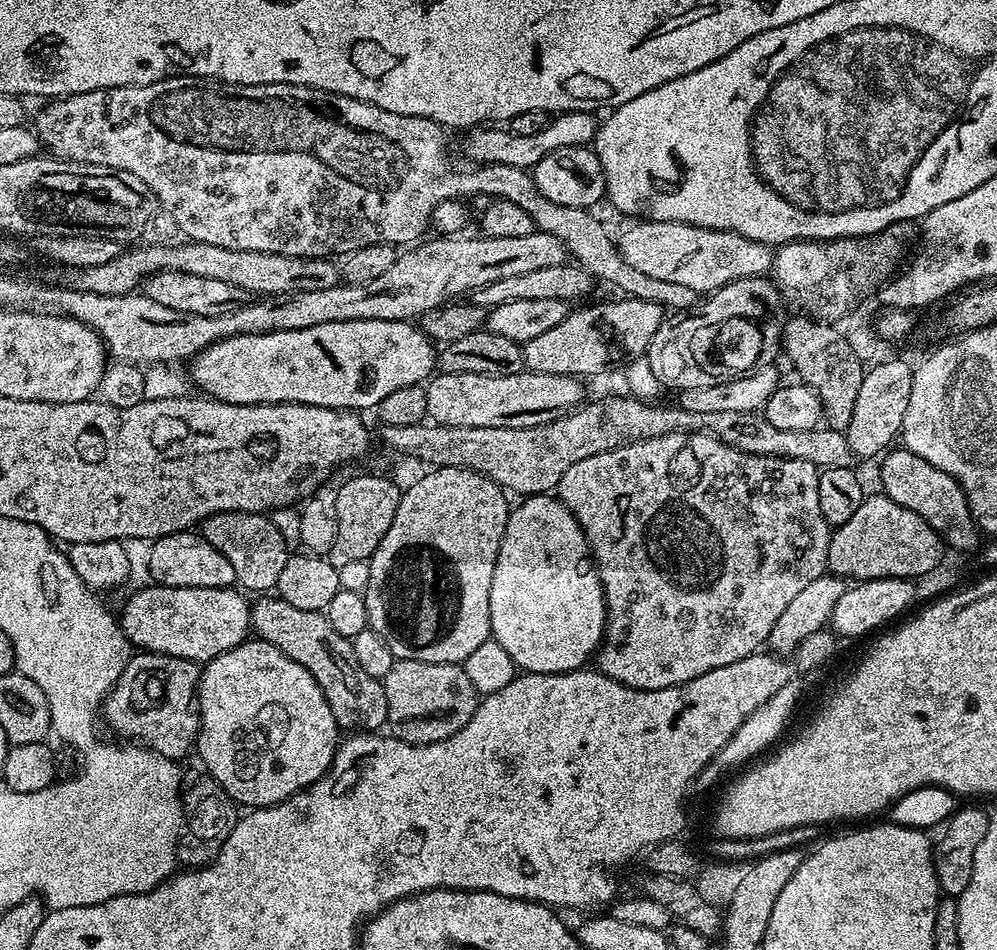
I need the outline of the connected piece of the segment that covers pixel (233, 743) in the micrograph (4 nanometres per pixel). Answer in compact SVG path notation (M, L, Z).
M249 638L243 644L226 650L226 654L218 654L218 658L207 661L203 665L198 685L198 711L200 713L200 733L196 736L195 751L200 752L200 760L204 763L203 771L213 776L222 786L222 790L226 790L226 794L230 794L230 798L235 800L237 805L244 807L245 804L245 809L248 810L274 806L298 794L303 788L308 788L314 782L318 782L318 778L322 778L332 765L332 759L342 740L342 730L336 725L334 710L330 710L330 702L326 702L326 694L322 694L322 686L314 682L314 674L310 674L306 666L294 662L294 658L286 658L286 654L278 650L278 646L259 638Z

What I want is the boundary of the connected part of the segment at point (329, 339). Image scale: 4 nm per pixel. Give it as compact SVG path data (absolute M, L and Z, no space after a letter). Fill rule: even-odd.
M355 320L326 322L306 330L278 330L222 338L197 352L191 357L190 364L191 383L196 383L205 397L227 404L309 404L323 408L372 410L394 390L424 384L437 367L438 352L415 323L406 320Z

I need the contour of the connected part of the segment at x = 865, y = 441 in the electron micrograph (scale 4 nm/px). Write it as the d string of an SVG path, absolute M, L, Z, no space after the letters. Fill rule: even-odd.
M894 358L873 363L865 371L846 431L850 450L854 450L858 458L887 453L893 447L892 439L900 436L902 418L906 418L906 405L910 403L910 386L914 386L913 371L911 363L908 365L906 361Z

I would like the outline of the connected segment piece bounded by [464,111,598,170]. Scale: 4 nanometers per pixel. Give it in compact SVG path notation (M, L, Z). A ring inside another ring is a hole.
M562 112L553 115L548 124L538 130L538 134L514 134L504 126L477 126L467 133L464 140L464 156L473 165L501 164L502 166L518 166L532 170L536 163L545 158L551 151L562 150L563 147L585 147L591 145L596 138L597 117L587 112Z

